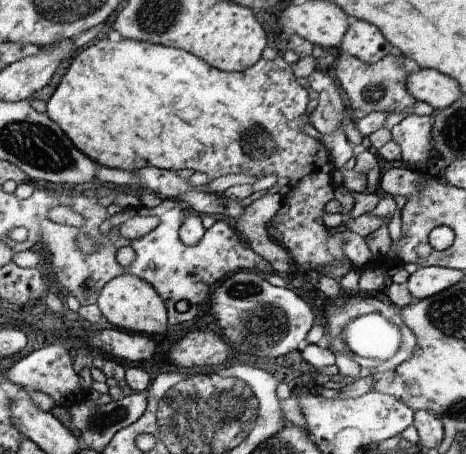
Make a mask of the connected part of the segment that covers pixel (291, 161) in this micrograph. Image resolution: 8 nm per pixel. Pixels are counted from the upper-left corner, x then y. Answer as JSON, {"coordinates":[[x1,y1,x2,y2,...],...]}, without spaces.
{"coordinates":[[108,38,101,39,96,44,92,44,89,48,82,50,76,58,73,58,68,72,64,74,57,89,50,96,46,112,66,133,66,136,74,142,74,146,80,152,84,152,86,156,90,156,98,165,110,168,122,168,122,170,130,171,141,169,143,166,168,169,174,172,183,168,190,168,190,170,195,170,196,175,201,175,202,177,210,176,211,180,225,174,236,174,238,172,256,176,257,180,266,178,269,174,276,174,277,178,286,178,286,180,289,180,288,186,290,189,287,194,282,196,283,203,278,212,271,218,271,223,267,226,268,236,273,241,282,245,289,252,292,261,298,264,298,266,302,266,306,272,323,269,327,276,340,281,340,278,344,277,346,273,354,268,354,264,346,257,342,249,342,232,328,234,326,226,322,224,324,206,326,206,326,202,330,202,334,198,334,186,332,186,332,182,335,181,334,174,336,168,330,162,328,148,318,138,313,138,302,131,303,124,311,124,311,118,308,118,308,92,296,82,294,70,290,66,290,62,282,58,282,55,278,55,274,60,262,59,244,72,226,72,218,70,217,67,210,66,205,59,198,58,197,55,193,55,178,47,169,47,154,43,148,44,148,42,132,39,124,39,120,40,120,42,115,42]]}

